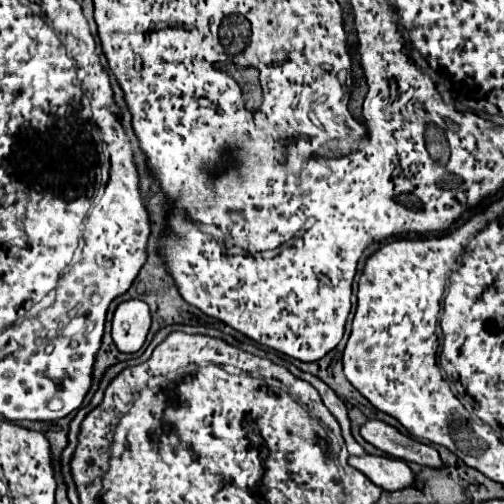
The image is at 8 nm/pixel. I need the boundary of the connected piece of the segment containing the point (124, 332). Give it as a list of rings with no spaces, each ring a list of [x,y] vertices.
[[[126,300],[118,304],[112,318],[112,340],[120,352],[136,352],[142,348],[150,330],[150,310],[142,300]]]

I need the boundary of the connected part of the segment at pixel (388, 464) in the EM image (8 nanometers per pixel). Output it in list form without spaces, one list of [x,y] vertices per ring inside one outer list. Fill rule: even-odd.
[[[350,456],[348,464],[366,474],[376,486],[380,486],[386,492],[402,490],[414,480],[414,472],[408,468],[404,460],[388,458],[388,456]]]

